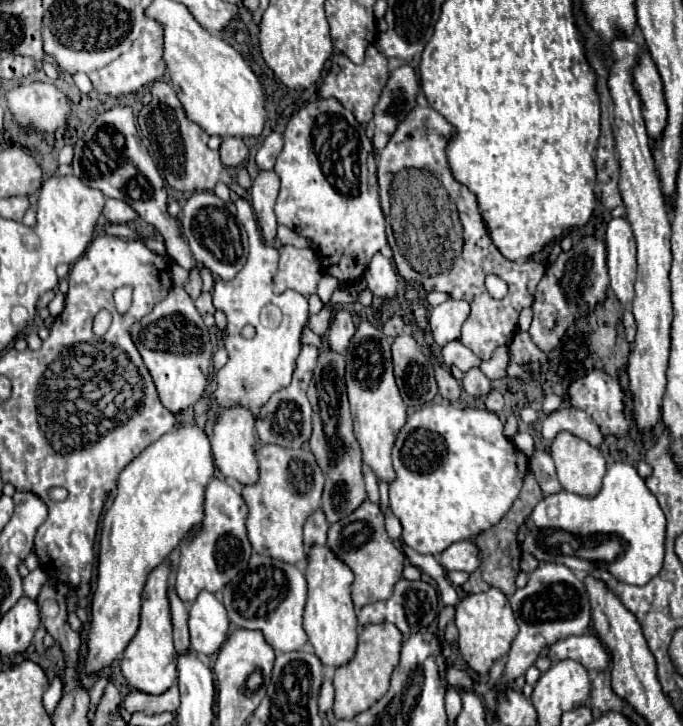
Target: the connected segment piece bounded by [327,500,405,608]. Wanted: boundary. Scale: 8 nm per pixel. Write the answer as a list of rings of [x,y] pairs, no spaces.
[[[365,500],[353,514],[343,518],[341,522],[331,524],[327,544],[355,574],[353,604],[357,608],[363,608],[365,604],[371,604],[377,600],[385,600],[393,594],[393,586],[403,574],[405,554],[387,536],[385,520],[383,520],[383,512],[379,504]]]

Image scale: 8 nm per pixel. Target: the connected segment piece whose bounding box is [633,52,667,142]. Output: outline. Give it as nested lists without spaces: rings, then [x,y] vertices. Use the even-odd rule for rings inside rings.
[[[647,52],[641,54],[633,76],[635,76],[635,86],[637,86],[641,102],[643,102],[643,118],[647,124],[647,134],[653,142],[653,138],[657,138],[657,134],[661,134],[661,130],[665,130],[667,110],[665,110],[661,76],[657,74],[657,68]]]

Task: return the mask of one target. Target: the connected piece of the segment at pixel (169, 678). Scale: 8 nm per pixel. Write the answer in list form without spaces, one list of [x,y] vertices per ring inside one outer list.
[[[171,562],[159,564],[147,578],[143,588],[143,608],[141,608],[141,626],[121,658],[121,672],[127,678],[129,686],[147,692],[161,694],[171,688],[177,680],[177,652],[173,648],[173,624],[169,610],[169,574]]]

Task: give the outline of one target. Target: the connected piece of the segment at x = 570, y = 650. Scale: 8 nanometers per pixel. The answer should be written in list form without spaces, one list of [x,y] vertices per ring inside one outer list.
[[[593,634],[583,636],[569,636],[565,640],[559,640],[549,650],[551,662],[561,662],[565,658],[581,662],[587,670],[603,672],[609,668],[609,654],[603,646],[603,642]]]

